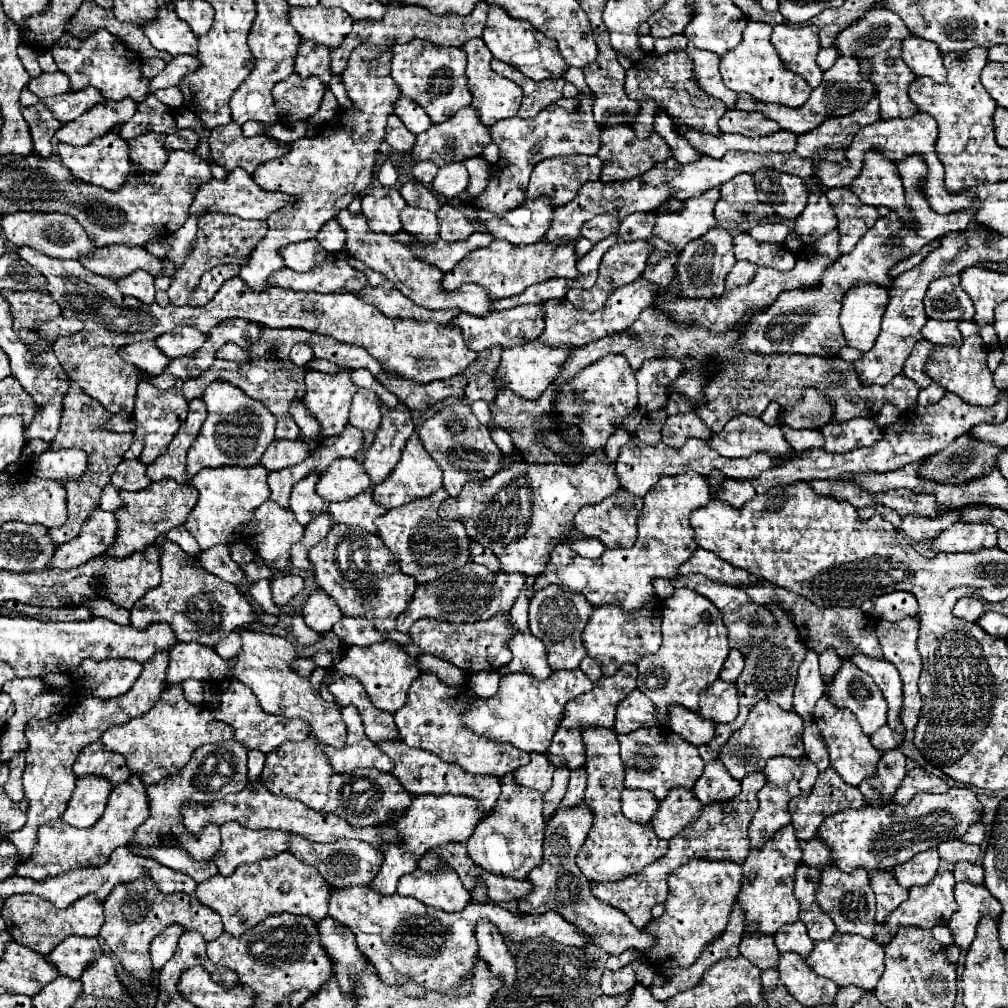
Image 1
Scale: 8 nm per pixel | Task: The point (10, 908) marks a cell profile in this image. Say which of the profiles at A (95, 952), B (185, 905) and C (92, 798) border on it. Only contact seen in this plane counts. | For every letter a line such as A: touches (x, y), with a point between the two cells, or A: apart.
A: touches (71, 935)
B: touches (103, 916)
C: apart

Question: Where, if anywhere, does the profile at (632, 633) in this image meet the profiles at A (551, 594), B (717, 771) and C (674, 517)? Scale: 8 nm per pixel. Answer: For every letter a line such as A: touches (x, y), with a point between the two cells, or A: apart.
A: touches (582, 632)
B: apart
C: touches (622, 608)

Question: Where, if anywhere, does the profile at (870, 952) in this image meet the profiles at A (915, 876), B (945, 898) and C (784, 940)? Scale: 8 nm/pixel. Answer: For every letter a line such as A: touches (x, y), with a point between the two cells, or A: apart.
A: apart
B: touches (877, 942)
C: touches (812, 949)

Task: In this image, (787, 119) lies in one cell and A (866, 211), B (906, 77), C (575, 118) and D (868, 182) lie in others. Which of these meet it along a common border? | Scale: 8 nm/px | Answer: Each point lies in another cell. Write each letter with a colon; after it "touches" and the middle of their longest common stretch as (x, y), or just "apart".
A: apart
B: touches (849, 56)
C: apart
D: apart

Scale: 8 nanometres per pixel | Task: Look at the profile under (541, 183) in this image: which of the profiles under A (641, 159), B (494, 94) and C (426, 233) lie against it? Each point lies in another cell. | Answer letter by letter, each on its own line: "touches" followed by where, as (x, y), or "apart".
A: touches (601, 165)
B: apart
C: apart

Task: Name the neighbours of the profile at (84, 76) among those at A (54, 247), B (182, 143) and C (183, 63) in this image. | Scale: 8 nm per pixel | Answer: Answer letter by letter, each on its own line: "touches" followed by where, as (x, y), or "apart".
A: apart
B: apart
C: touches (148, 87)

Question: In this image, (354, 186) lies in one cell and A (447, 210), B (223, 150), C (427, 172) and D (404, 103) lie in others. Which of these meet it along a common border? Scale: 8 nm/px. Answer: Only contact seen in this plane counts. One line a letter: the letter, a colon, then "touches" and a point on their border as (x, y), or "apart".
A: apart
B: touches (272, 159)
C: apart
D: touches (394, 103)

